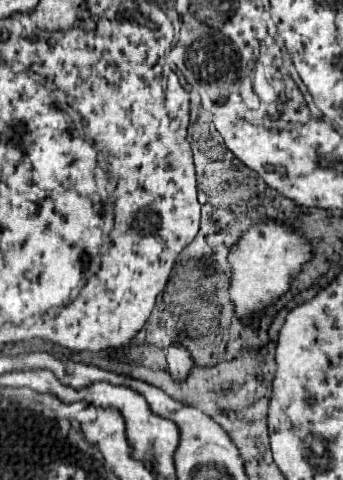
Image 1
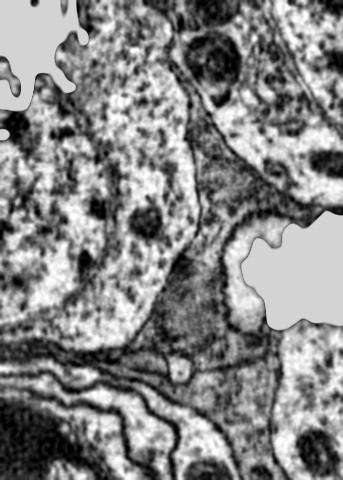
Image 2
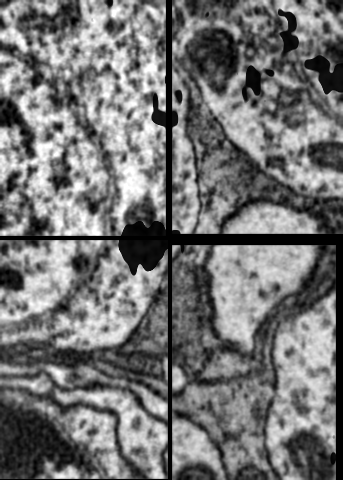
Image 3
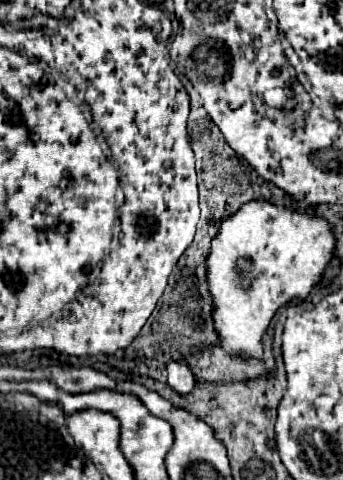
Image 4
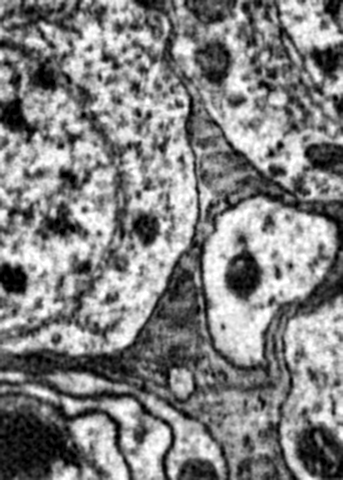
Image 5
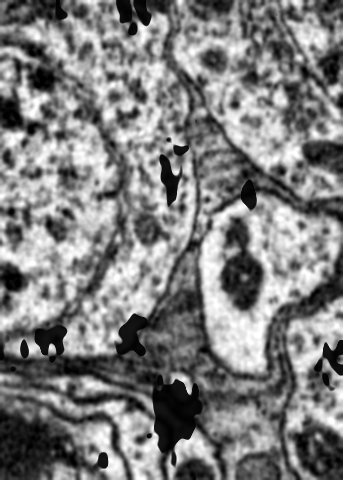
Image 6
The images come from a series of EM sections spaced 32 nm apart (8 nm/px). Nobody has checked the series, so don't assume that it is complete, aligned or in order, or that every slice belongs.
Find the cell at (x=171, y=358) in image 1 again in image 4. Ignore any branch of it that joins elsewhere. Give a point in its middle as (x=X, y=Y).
(x=181, y=377)

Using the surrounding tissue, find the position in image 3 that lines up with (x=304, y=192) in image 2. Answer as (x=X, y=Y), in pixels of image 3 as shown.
(x=304, y=185)

